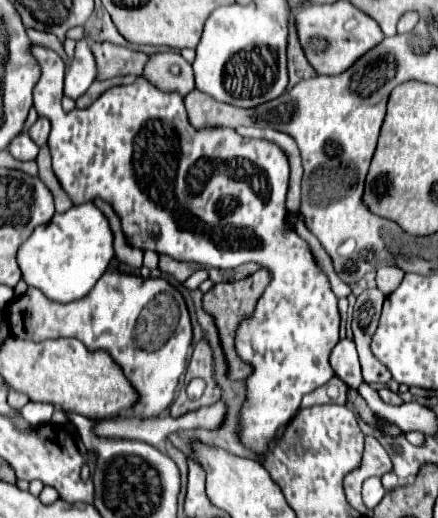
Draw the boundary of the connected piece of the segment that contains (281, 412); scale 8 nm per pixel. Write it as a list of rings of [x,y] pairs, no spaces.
[[[31,44],[31,52],[35,54],[35,60],[41,66],[41,78],[35,84],[33,90],[33,100],[35,100],[35,108],[39,112],[39,116],[45,116],[51,120],[51,134],[49,134],[49,148],[51,148],[51,156],[53,156],[53,170],[55,176],[59,178],[61,186],[65,188],[65,192],[71,196],[73,204],[85,204],[87,200],[93,200],[95,196],[101,196],[103,200],[107,200],[115,212],[121,216],[121,224],[123,224],[123,232],[127,236],[127,240],[141,248],[141,250],[155,250],[157,254],[167,254],[171,258],[177,260],[185,260],[185,262],[197,262],[197,264],[205,264],[211,268],[233,268],[237,264],[245,264],[245,262],[255,262],[261,268],[269,270],[271,274],[271,282],[267,286],[267,290],[263,292],[263,296],[257,302],[257,308],[253,312],[253,318],[247,322],[241,322],[237,328],[237,338],[235,338],[235,346],[239,356],[245,362],[253,364],[253,374],[247,378],[247,402],[243,408],[253,408],[251,414],[241,414],[241,440],[245,446],[249,446],[255,452],[267,452],[267,444],[269,440],[275,436],[279,426],[285,426],[291,416],[299,410],[299,402],[305,394],[309,394],[311,390],[315,390],[317,386],[323,386],[325,382],[329,382],[335,372],[331,370],[329,364],[329,354],[335,346],[335,338],[339,337],[340,314],[337,310],[337,296],[331,290],[329,278],[323,274],[323,270],[319,270],[319,264],[315,262],[315,256],[311,254],[311,248],[307,246],[307,242],[303,242],[303,238],[299,238],[299,234],[289,226],[287,220],[287,208],[285,208],[285,198],[287,198],[287,190],[289,190],[289,162],[287,162],[287,154],[283,154],[283,150],[279,150],[279,146],[275,146],[273,142],[267,140],[247,140],[243,136],[239,136],[233,128],[193,128],[189,118],[187,118],[187,110],[183,104],[183,96],[181,94],[167,94],[163,90],[159,90],[157,86],[151,86],[151,82],[147,82],[147,78],[137,76],[137,80],[129,86],[113,86],[107,92],[103,92],[89,108],[85,110],[71,110],[65,114],[61,100],[63,98],[65,64],[59,58],[57,52],[53,52],[51,48],[39,46],[39,44]]]

